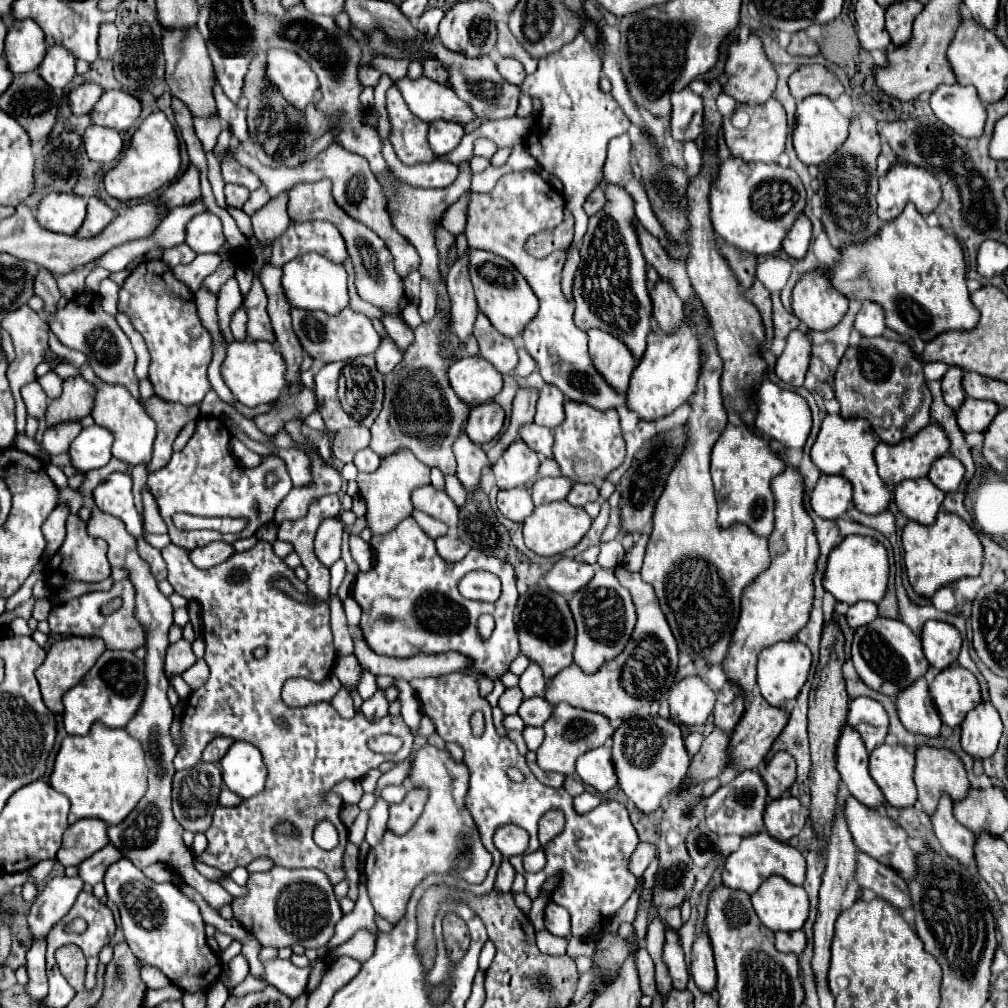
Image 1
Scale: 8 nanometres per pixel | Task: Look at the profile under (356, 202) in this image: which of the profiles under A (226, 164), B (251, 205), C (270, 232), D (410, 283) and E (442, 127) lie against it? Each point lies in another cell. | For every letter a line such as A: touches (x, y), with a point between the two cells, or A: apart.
A: touches (246, 165)
B: touches (267, 189)
C: touches (279, 193)
D: touches (410, 272)
E: apart

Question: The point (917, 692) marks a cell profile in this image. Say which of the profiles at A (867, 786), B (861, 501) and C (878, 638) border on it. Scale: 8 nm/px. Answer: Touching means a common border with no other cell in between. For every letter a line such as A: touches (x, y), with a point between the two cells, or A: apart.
A: apart
B: apart
C: touches (908, 687)

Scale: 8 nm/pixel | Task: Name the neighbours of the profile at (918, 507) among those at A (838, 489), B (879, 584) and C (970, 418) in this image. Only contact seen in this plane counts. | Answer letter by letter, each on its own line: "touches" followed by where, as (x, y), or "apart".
A: apart
B: apart
C: apart

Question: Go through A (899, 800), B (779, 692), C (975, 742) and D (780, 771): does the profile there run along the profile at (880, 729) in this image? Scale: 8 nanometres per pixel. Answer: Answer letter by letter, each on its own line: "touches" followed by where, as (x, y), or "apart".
A: touches (876, 746)
B: apart
C: apart
D: apart

